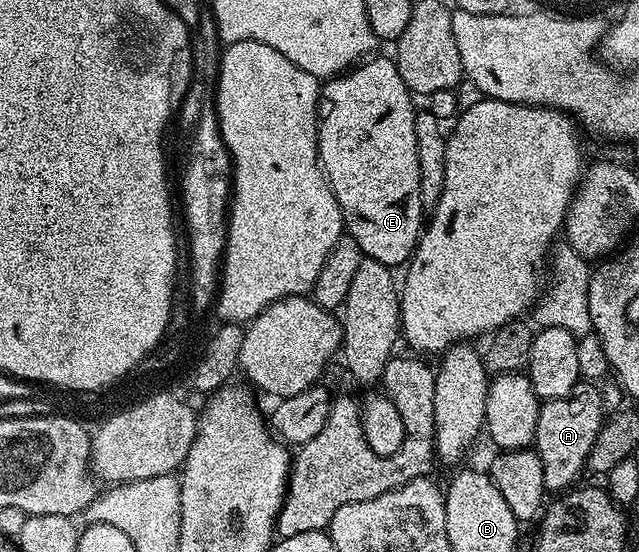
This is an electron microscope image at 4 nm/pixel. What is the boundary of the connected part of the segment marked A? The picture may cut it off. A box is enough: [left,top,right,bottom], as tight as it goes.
[534,385,606,493]

